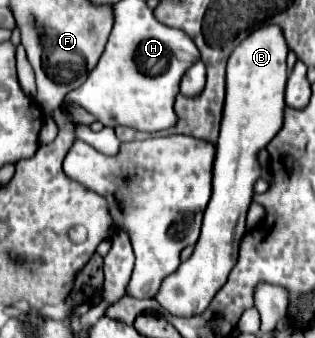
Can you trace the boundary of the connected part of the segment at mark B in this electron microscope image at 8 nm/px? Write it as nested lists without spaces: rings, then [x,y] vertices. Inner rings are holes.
[[[264,25],[264,29],[256,29],[256,33],[250,33],[244,41],[240,41],[228,57],[224,117],[220,123],[220,137],[216,141],[214,187],[204,213],[202,233],[194,245],[192,257],[186,263],[180,263],[176,273],[164,279],[160,293],[154,297],[172,315],[192,317],[206,311],[238,259],[238,243],[246,233],[246,211],[252,203],[254,181],[260,175],[266,175],[269,186],[272,184],[272,175],[268,175],[268,169],[260,167],[256,153],[264,149],[282,127],[286,105],[284,87],[288,79],[286,53],[288,45],[280,27]]]

